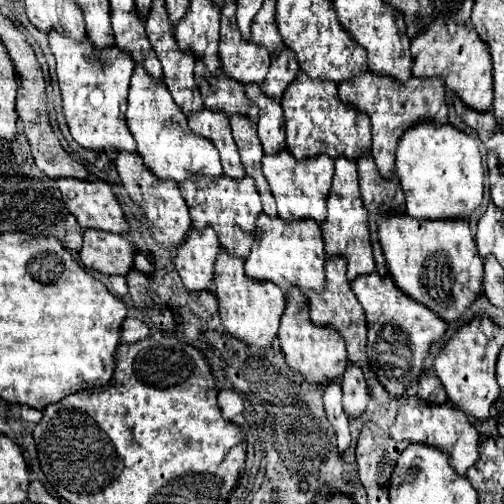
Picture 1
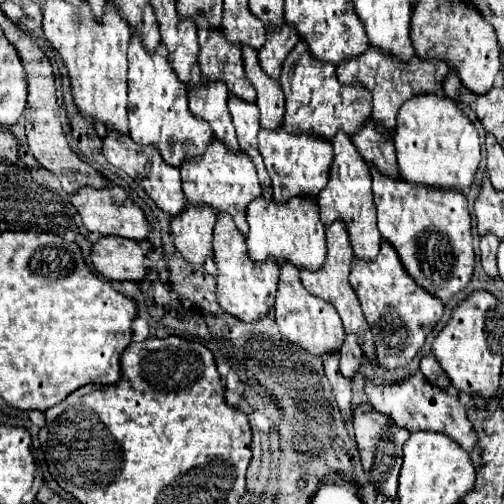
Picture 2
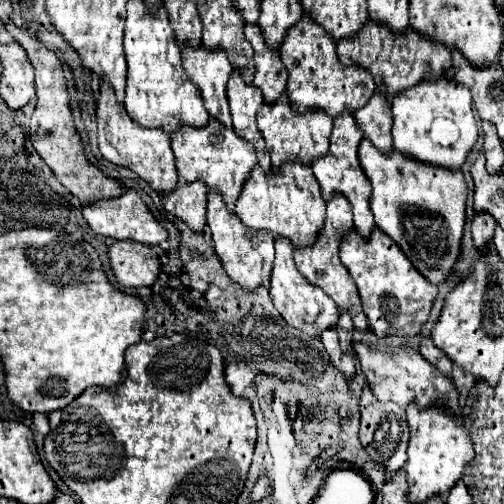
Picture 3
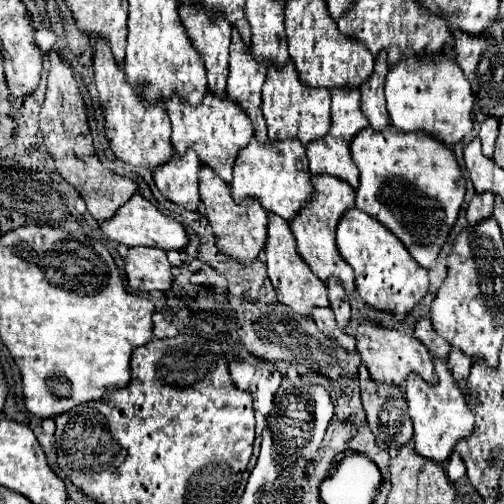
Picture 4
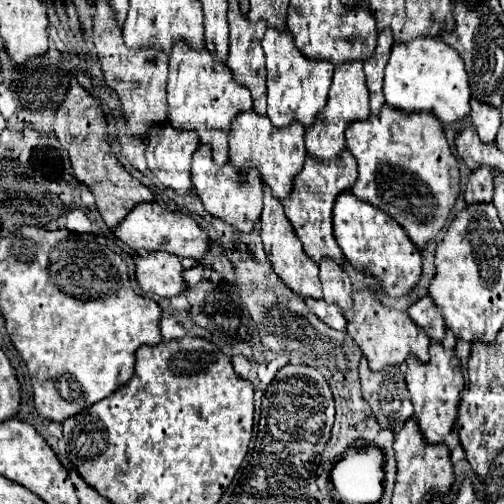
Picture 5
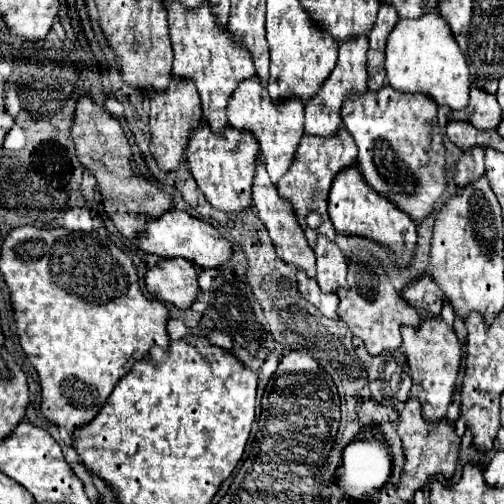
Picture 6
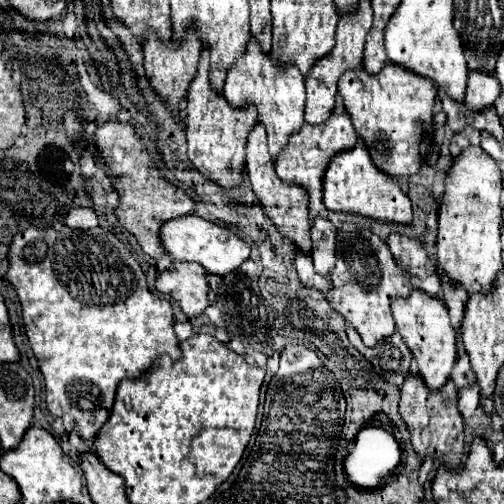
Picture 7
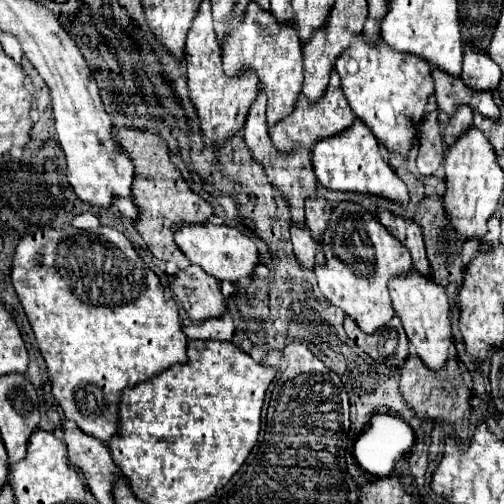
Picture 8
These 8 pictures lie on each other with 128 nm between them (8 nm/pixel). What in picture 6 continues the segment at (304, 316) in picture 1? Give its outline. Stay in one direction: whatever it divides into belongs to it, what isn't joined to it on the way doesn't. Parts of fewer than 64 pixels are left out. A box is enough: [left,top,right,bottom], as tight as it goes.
[252,154,316,276]

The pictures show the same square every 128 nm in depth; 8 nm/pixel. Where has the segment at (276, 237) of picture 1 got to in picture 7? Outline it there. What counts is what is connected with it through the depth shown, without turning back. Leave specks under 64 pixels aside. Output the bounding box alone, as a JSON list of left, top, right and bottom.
[224,36,304,158]

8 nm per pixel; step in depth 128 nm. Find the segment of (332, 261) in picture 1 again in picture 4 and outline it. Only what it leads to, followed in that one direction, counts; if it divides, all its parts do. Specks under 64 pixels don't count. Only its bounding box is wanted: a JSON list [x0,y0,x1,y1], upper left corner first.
[290,176,356,296]

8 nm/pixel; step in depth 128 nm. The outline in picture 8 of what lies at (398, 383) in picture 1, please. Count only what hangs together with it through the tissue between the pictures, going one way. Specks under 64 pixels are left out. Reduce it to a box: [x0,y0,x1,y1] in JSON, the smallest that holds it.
[312,120,408,204]

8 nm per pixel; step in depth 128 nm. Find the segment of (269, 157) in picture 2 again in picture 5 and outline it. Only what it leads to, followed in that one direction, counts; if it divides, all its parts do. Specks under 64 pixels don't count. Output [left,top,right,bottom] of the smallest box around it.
[262,26,334,128]

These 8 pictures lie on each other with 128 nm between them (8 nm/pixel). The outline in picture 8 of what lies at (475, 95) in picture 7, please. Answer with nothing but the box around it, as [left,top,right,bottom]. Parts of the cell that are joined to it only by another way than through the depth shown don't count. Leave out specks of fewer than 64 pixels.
[462,44,500,90]

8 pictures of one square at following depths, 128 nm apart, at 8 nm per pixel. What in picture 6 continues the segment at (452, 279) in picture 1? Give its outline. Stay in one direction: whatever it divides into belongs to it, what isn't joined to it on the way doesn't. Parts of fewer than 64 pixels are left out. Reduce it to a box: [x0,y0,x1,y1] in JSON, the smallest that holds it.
[342,84,446,224]

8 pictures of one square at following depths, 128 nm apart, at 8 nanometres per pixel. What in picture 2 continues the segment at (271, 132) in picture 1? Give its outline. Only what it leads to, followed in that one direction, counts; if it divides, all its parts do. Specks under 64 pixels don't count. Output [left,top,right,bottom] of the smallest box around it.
[242,48,284,128]

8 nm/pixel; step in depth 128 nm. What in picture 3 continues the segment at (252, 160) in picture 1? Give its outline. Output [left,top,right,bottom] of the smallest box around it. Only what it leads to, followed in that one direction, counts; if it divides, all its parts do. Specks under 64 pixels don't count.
[228,68,270,170]

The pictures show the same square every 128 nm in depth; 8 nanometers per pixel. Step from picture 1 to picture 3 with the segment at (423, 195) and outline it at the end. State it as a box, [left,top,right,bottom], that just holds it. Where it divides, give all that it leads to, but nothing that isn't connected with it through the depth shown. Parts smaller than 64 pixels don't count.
[392,76,478,168]

